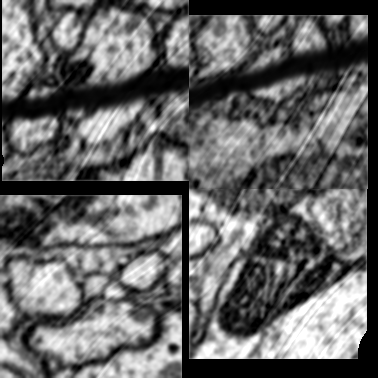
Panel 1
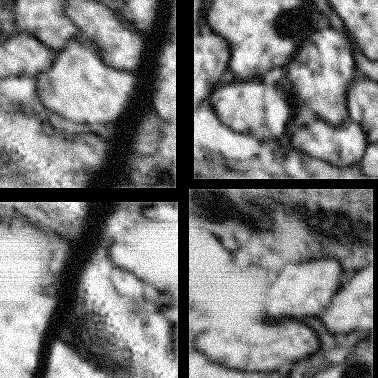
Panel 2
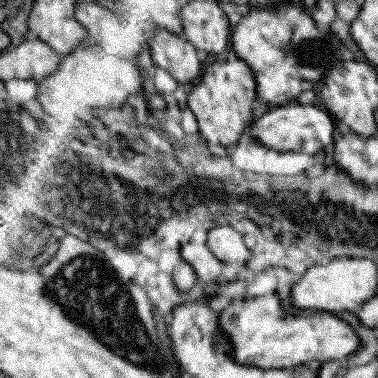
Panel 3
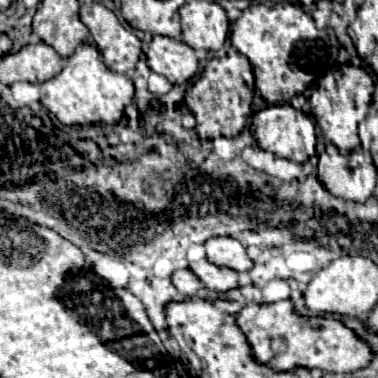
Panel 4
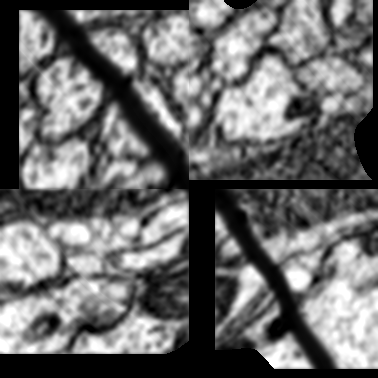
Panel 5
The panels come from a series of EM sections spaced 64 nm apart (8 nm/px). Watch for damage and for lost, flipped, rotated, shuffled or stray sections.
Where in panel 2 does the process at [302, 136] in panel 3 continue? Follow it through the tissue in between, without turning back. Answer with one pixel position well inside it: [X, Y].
[248, 109]

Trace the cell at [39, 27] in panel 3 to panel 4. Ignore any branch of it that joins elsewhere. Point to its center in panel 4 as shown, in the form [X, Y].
[58, 23]

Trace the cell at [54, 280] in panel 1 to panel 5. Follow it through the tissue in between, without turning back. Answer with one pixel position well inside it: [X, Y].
[20, 254]

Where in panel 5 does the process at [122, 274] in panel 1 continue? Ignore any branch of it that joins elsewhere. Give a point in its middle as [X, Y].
[168, 220]

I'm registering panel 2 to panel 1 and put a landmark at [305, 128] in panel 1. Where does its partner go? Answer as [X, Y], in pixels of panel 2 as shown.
[55, 145]

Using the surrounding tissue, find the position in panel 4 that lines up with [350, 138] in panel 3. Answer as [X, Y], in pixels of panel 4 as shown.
[332, 152]

